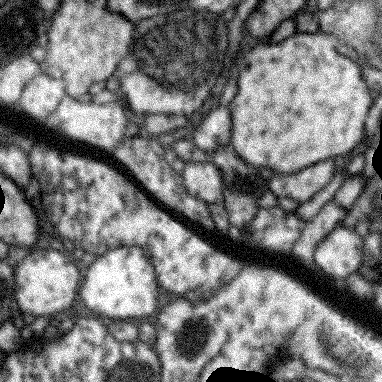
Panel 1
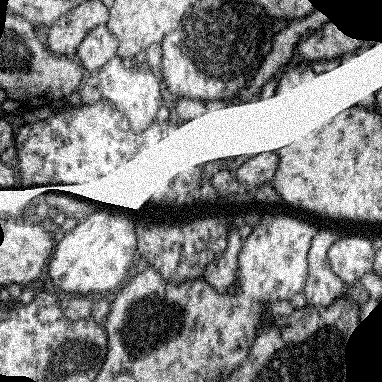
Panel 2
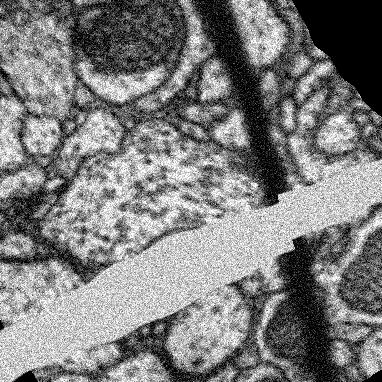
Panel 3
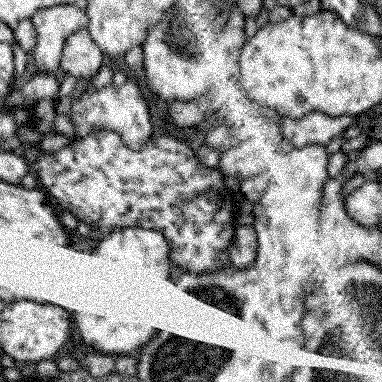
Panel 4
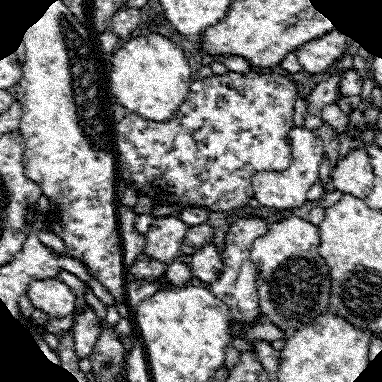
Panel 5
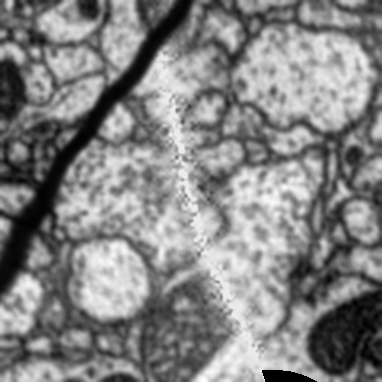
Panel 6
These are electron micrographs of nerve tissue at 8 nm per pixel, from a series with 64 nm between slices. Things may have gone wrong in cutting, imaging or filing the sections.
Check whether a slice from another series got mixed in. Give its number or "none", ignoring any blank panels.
none

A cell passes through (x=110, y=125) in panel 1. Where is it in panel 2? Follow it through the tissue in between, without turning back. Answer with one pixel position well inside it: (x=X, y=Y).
(x=139, y=95)

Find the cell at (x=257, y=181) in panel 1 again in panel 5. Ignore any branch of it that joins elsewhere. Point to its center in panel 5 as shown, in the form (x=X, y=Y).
(x=143, y=268)

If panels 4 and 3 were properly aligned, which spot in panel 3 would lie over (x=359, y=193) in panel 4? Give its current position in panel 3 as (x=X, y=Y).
(x=329, y=130)

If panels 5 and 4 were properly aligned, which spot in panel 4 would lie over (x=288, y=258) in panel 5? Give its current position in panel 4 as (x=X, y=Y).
(x=184, y=54)

